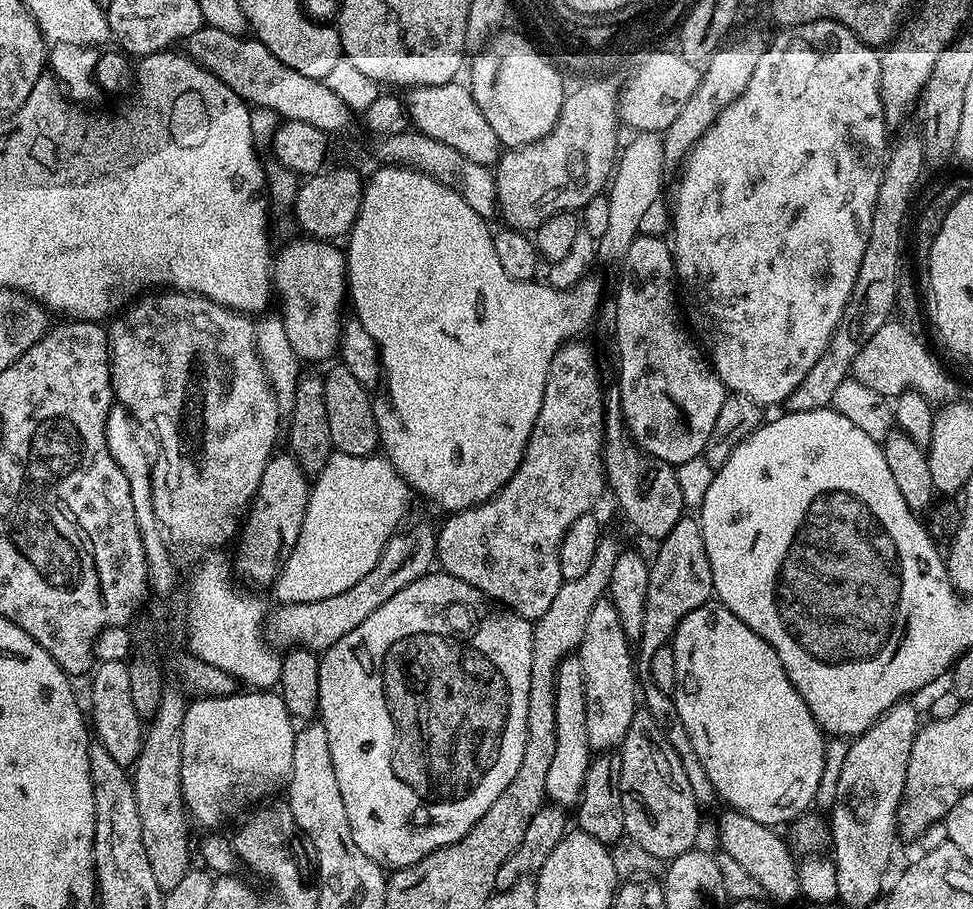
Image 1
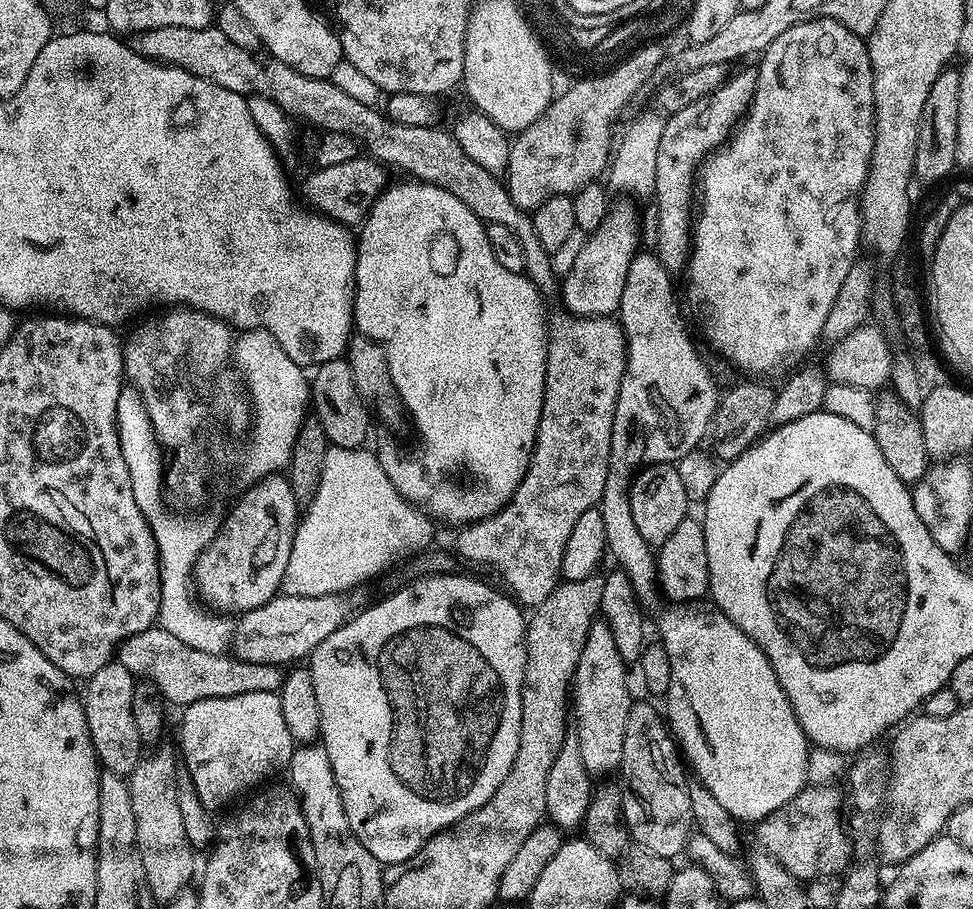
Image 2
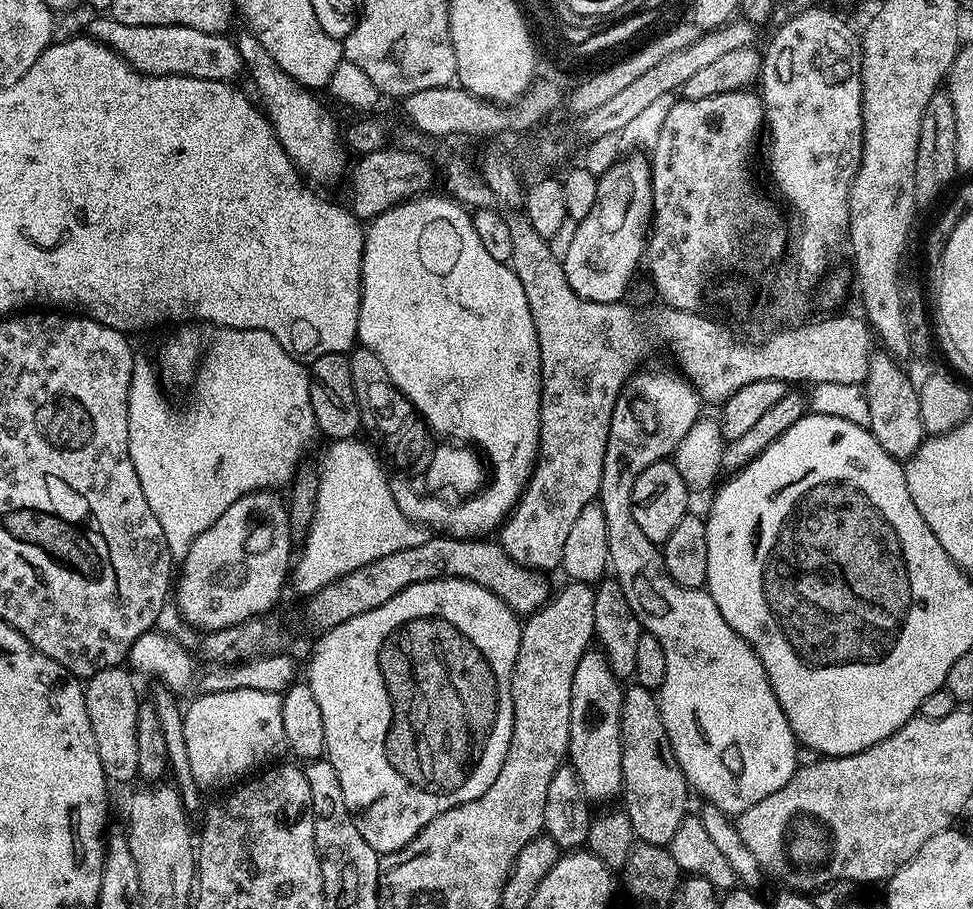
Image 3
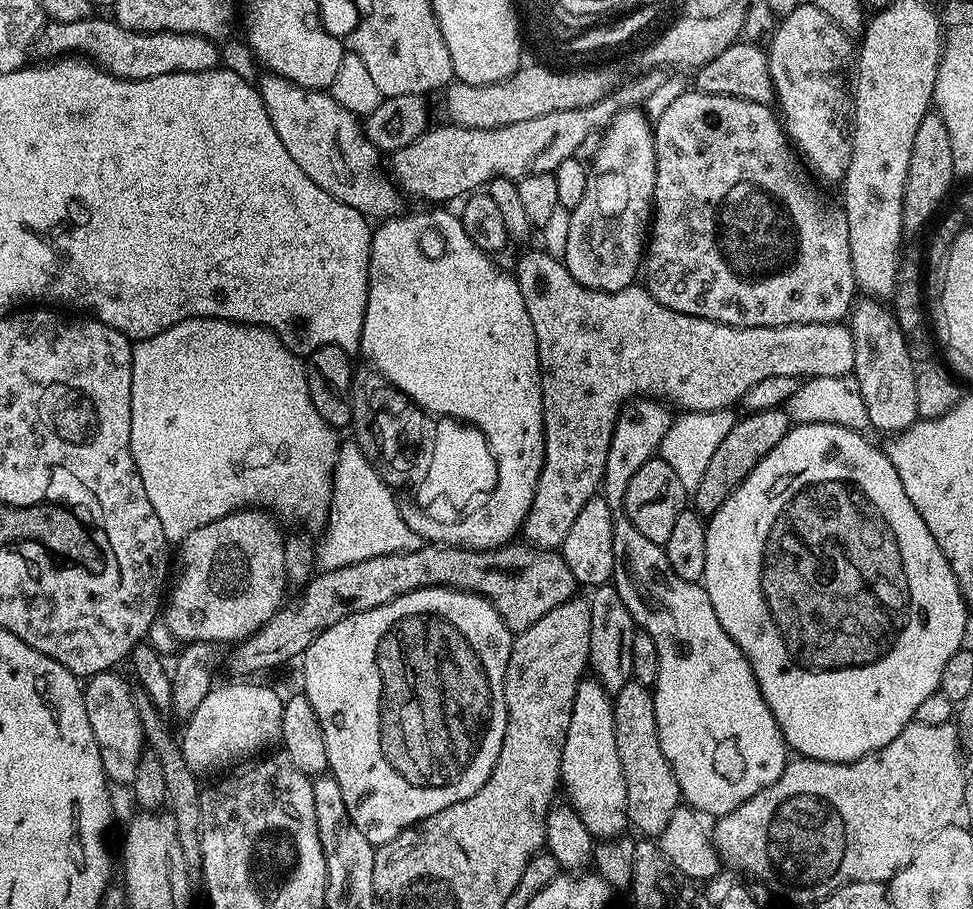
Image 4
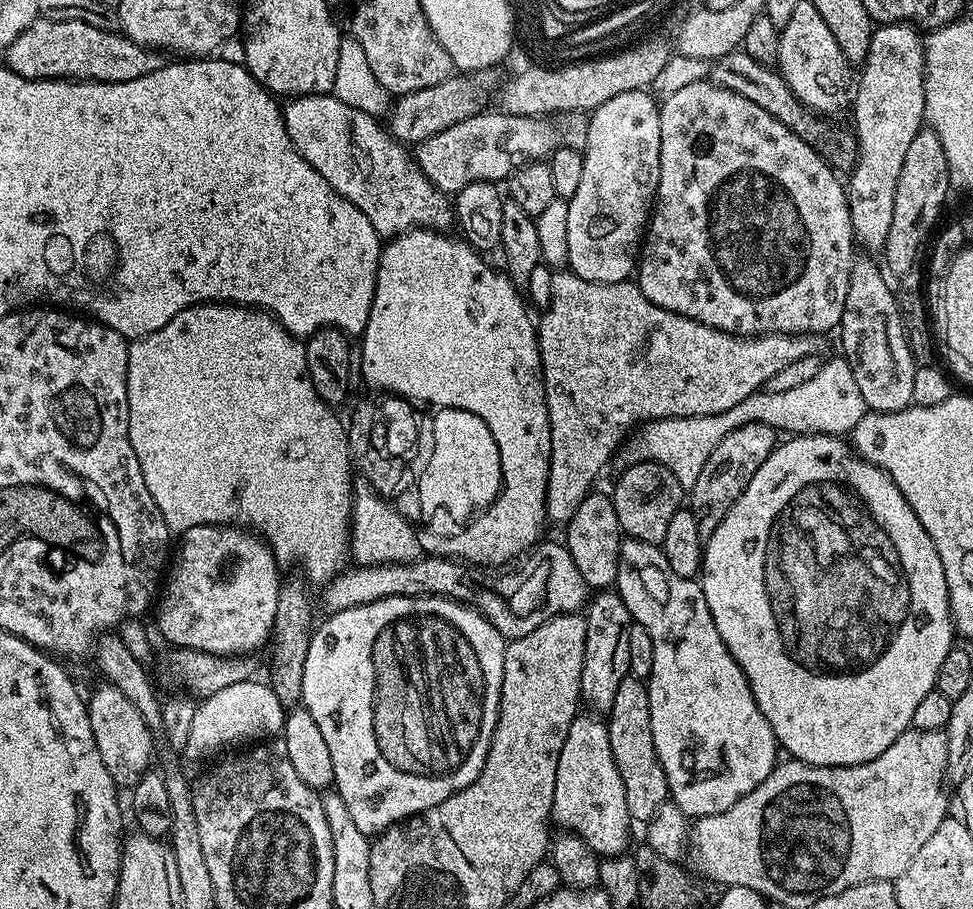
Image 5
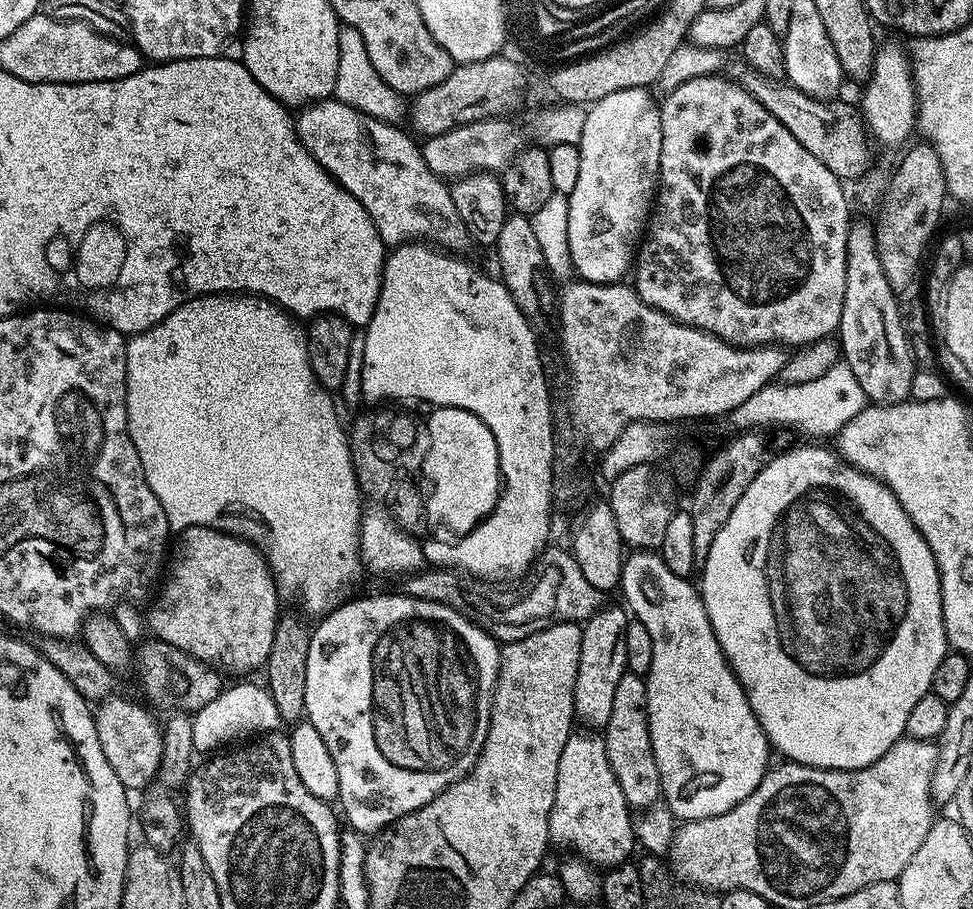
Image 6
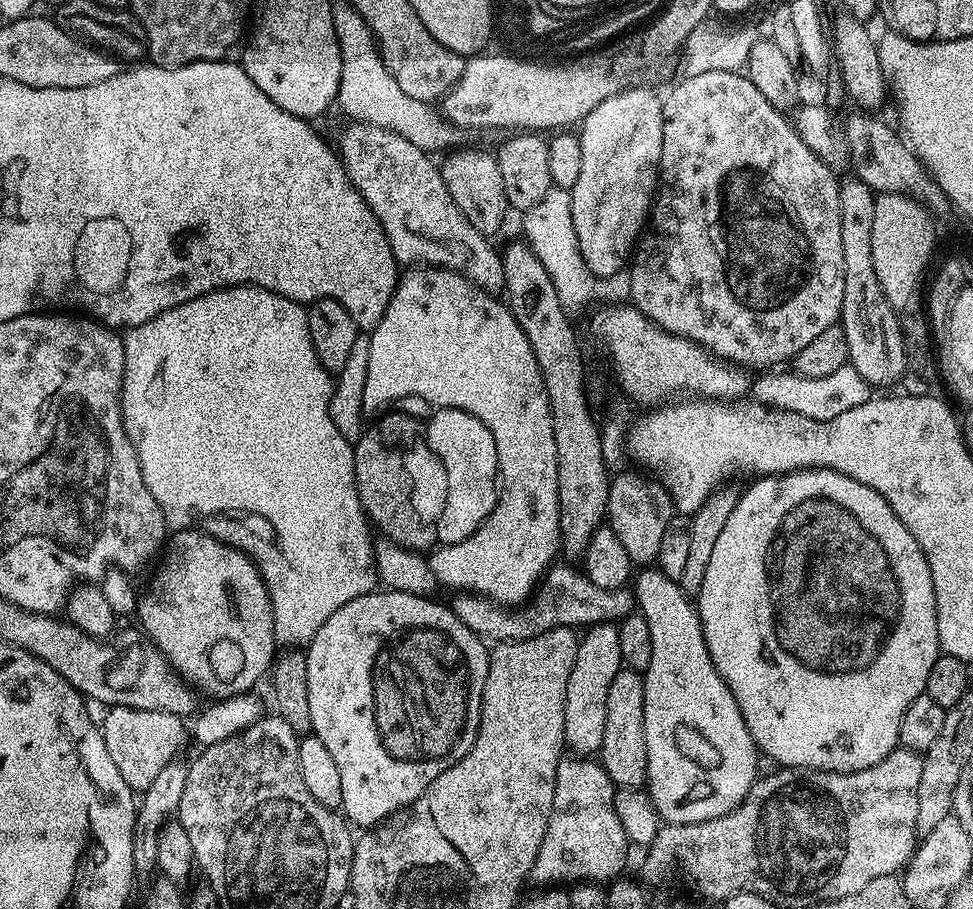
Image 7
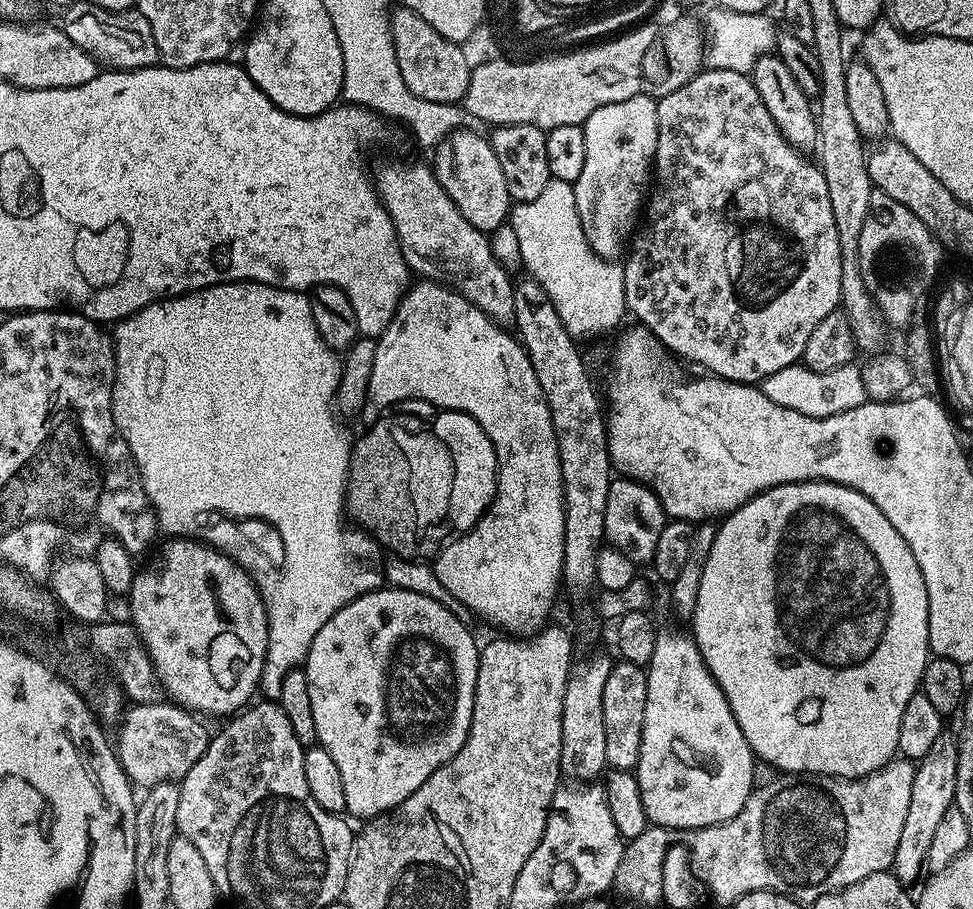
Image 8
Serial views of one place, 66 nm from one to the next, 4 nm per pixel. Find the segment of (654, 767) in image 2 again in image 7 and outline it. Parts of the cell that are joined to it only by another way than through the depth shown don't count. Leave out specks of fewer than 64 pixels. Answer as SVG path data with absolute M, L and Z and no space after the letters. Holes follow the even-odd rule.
M621 667L618 674L614 674L614 682L610 682L606 694L606 734L602 734L602 746L598 753L598 763L606 770L606 774L621 788L643 789L648 782L646 770L646 730L644 729L644 677L633 668Z

